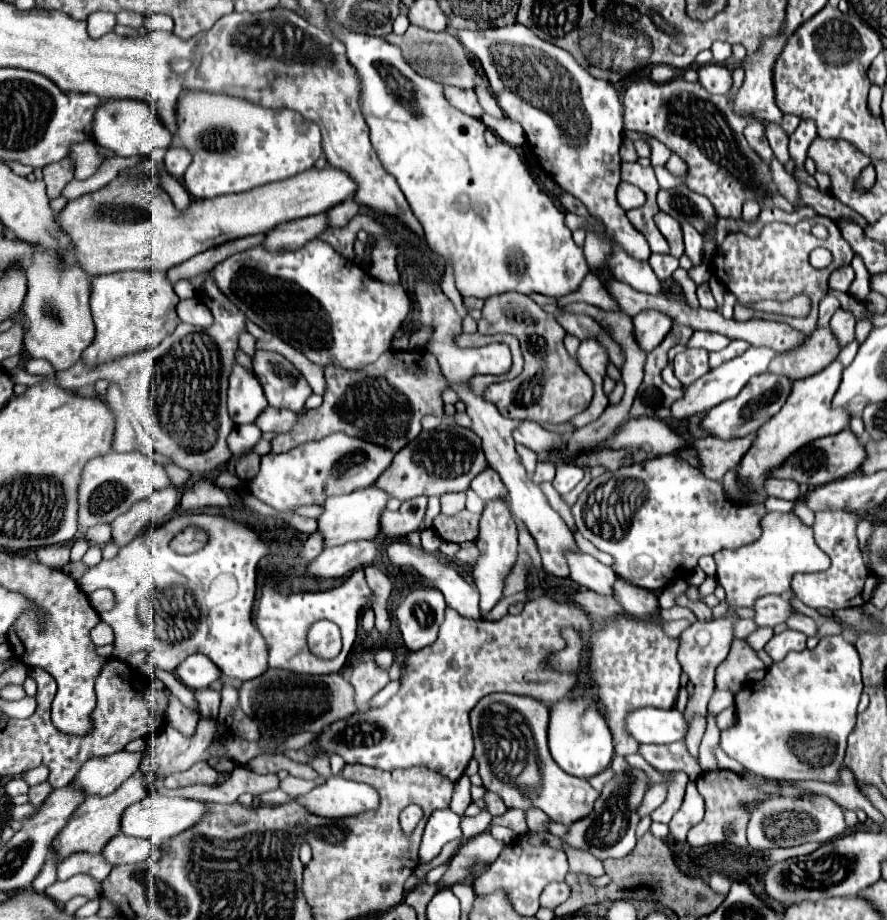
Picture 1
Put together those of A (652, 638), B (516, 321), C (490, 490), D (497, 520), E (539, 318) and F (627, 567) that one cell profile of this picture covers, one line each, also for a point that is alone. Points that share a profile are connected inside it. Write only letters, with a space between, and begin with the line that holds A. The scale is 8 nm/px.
A
B E
C
D
F

